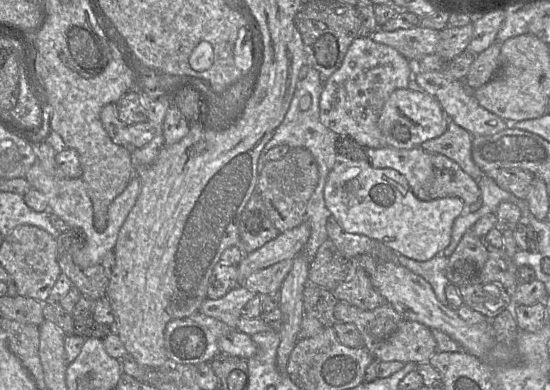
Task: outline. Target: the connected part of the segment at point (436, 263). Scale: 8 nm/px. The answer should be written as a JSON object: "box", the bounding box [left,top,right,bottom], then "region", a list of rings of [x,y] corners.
{"box":[396,252,449,305],"region":[[[397,252],[396,256],[402,266],[425,279],[431,285],[438,300],[443,305],[447,305],[445,289],[449,281],[445,275],[445,271],[449,257],[439,254],[428,261],[416,261]]]}

